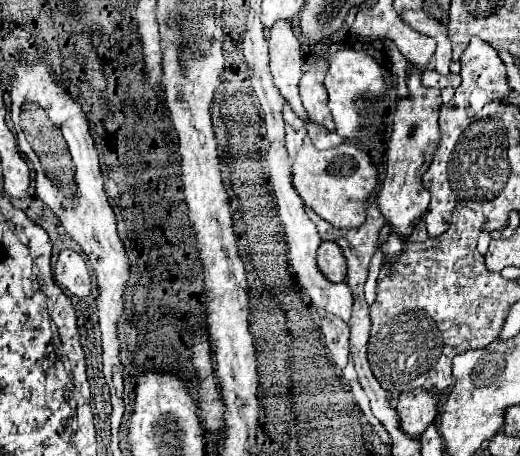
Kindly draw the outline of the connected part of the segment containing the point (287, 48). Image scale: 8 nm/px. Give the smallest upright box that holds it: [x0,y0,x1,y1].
[268,20,308,122]

